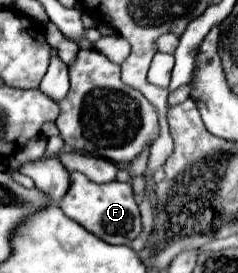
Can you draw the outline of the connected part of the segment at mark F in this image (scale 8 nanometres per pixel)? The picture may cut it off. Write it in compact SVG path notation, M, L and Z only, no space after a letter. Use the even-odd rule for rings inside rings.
M73 172L71 188L65 198L59 202L59 208L75 222L79 222L85 230L105 240L107 244L131 244L141 234L141 216L139 206L133 198L133 188L127 182L109 182L95 184L87 176Z

